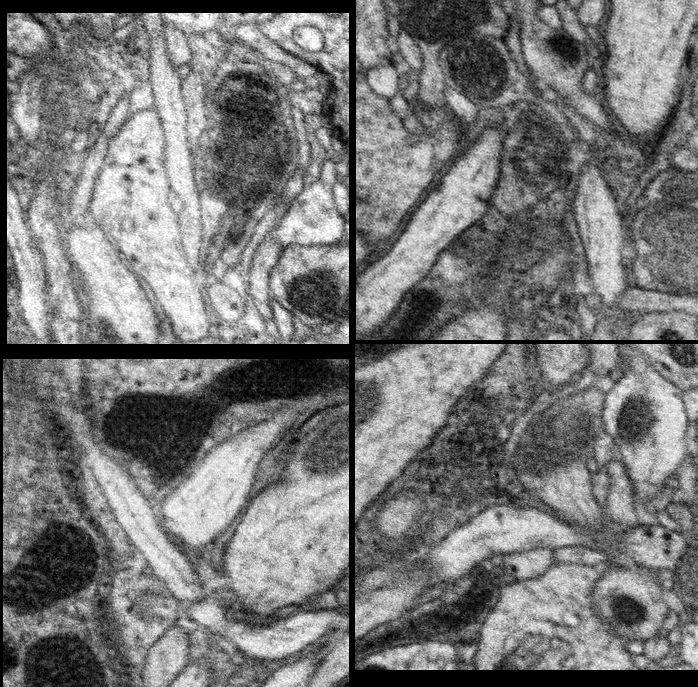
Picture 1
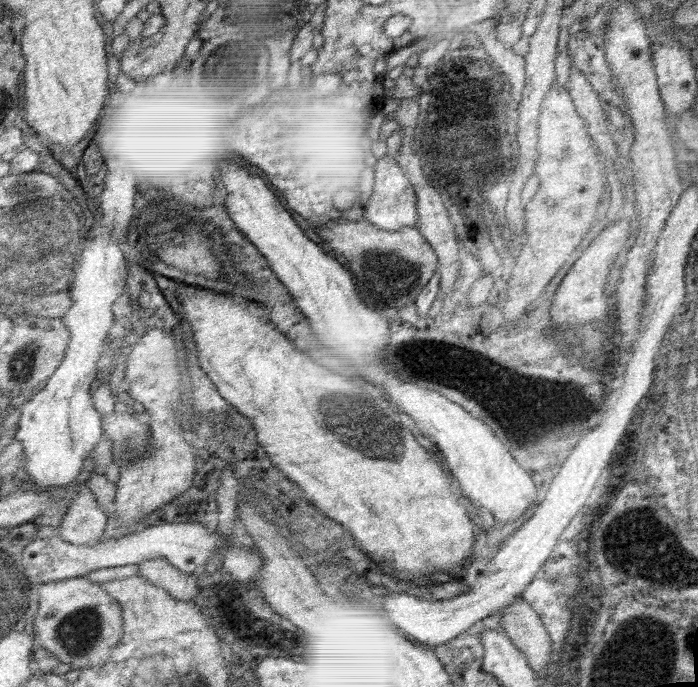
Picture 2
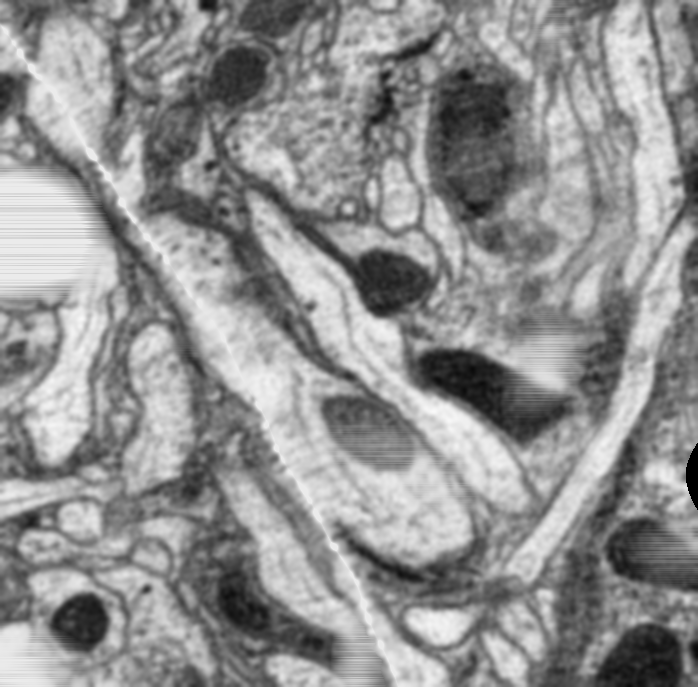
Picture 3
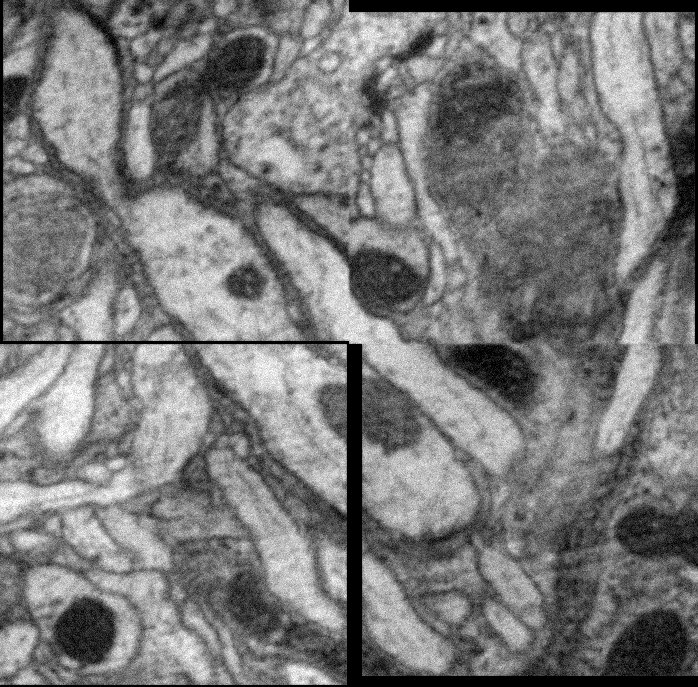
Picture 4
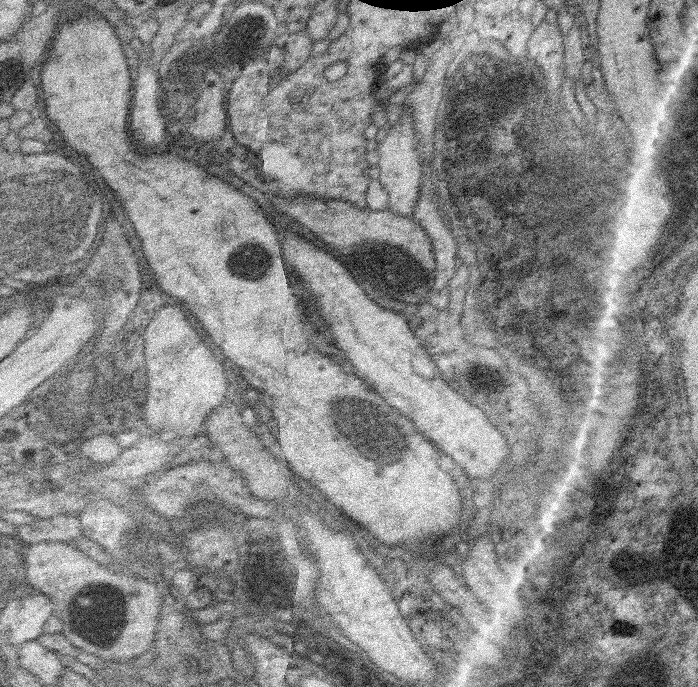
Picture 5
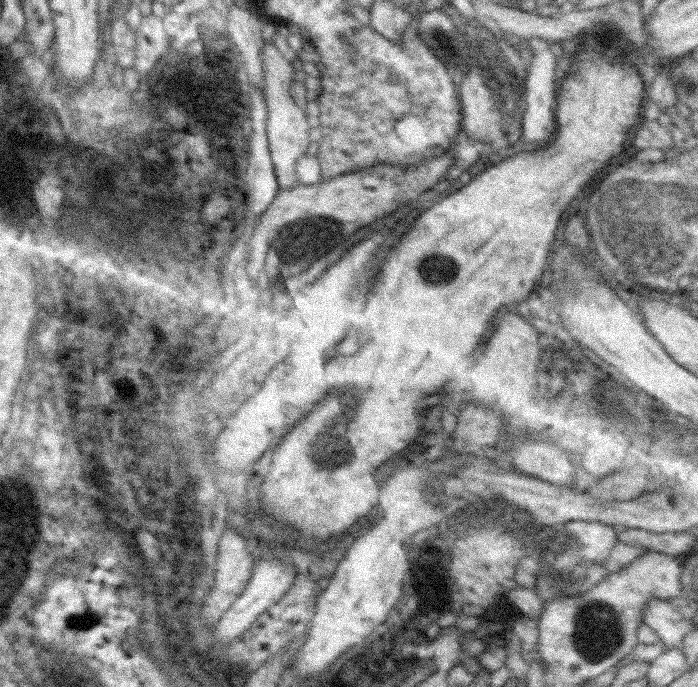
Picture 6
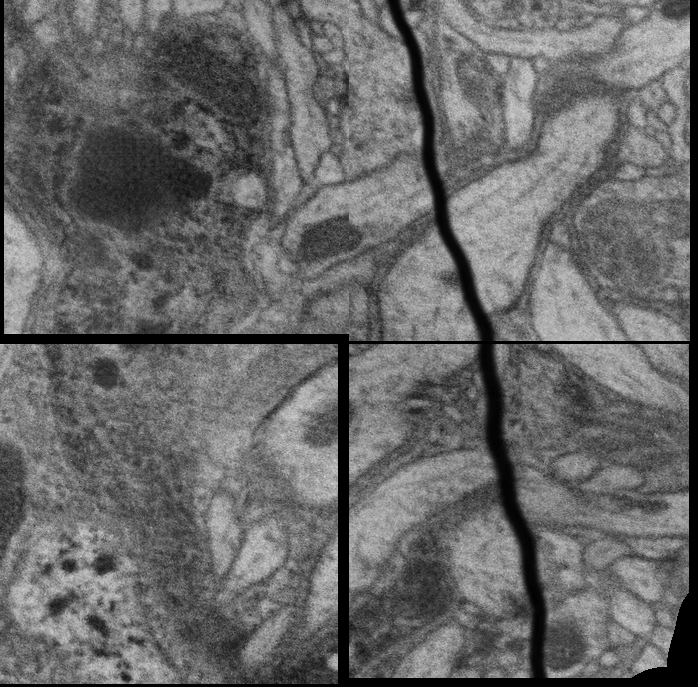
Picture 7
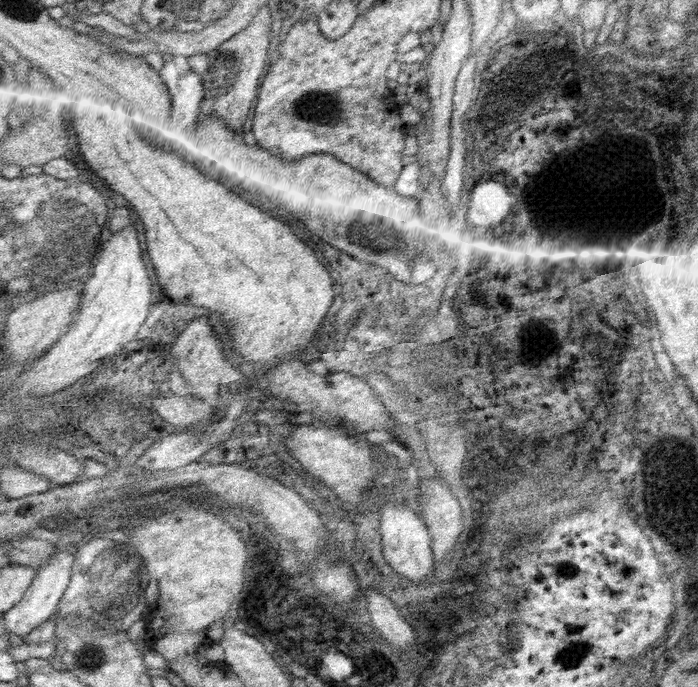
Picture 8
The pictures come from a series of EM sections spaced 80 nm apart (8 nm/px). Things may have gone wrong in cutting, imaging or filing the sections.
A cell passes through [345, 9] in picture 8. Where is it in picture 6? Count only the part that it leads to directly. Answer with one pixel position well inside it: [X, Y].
[389, 20]

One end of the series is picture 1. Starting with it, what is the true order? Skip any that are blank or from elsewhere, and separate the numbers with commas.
1, 2, 3, 4, 5, 6, 7, 8

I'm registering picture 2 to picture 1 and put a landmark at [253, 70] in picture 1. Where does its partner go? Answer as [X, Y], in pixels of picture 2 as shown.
[451, 58]

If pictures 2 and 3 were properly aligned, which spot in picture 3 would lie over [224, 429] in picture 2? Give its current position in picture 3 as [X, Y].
[220, 421]

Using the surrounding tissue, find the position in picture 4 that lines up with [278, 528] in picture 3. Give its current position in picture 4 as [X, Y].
[279, 534]

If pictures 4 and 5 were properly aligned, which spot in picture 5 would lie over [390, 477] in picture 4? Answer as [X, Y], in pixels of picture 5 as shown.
[381, 495]

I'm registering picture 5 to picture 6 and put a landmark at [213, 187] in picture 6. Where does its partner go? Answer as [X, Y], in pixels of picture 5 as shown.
[486, 183]

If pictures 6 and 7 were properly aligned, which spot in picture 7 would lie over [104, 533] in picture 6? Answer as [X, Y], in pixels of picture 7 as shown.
[88, 513]

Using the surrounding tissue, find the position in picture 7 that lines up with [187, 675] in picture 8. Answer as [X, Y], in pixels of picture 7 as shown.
[498, 662]

